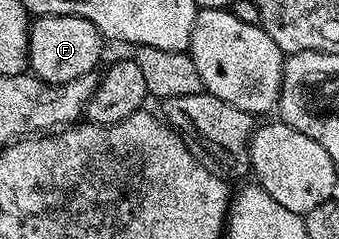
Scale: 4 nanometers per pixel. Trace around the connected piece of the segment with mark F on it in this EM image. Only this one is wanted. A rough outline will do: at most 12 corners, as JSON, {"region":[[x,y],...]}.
{"region":[[41,16],[30,71],[64,84],[100,66],[105,38],[80,16]]}

